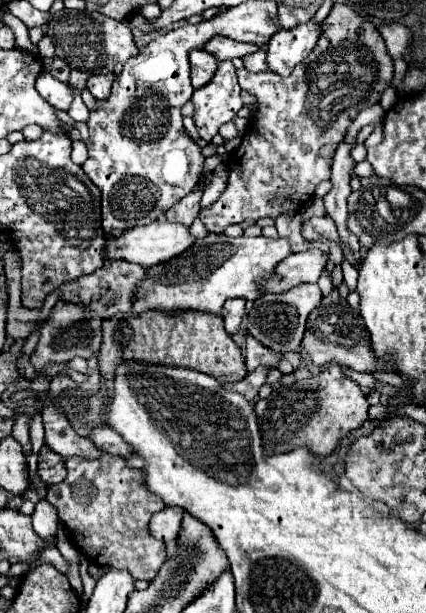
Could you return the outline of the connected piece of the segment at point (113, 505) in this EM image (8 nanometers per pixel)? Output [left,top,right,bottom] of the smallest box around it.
[46,453,166,581]

